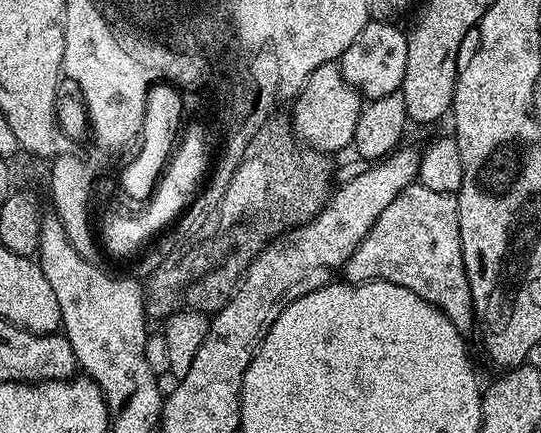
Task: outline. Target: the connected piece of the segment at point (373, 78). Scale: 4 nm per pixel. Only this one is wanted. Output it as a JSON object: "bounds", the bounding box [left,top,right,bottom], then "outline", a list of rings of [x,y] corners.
{"bounds":[341,22,408,100],"outline":[[[393,22],[367,23],[341,57],[344,81],[367,100],[379,99],[402,86],[408,65],[408,41],[407,32],[398,27]]]}

